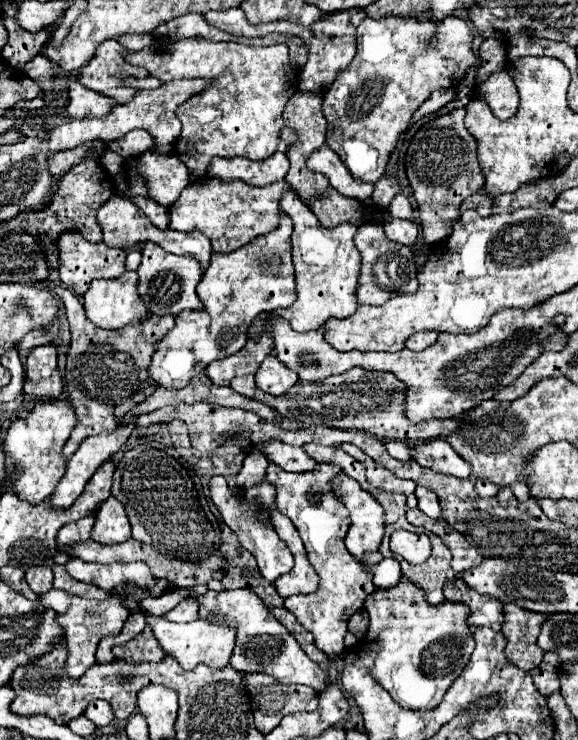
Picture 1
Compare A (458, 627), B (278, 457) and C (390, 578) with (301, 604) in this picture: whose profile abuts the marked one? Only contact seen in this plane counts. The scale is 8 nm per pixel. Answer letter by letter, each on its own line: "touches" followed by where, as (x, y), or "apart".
A: touches (367, 597)
B: touches (291, 471)
C: touches (371, 577)

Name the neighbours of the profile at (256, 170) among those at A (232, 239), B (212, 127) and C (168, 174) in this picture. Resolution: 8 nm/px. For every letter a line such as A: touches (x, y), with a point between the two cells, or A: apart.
A: touches (244, 181)
B: touches (240, 157)
C: apart

